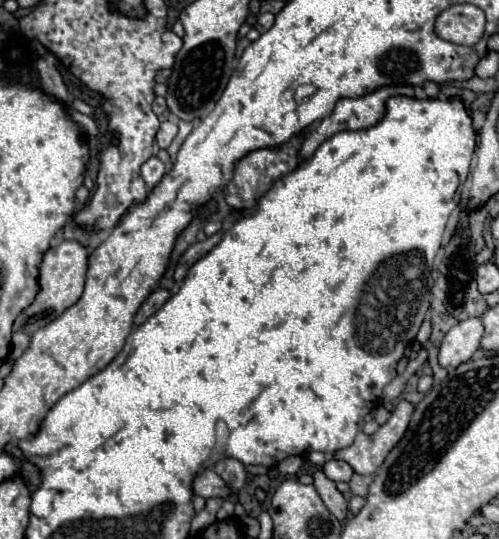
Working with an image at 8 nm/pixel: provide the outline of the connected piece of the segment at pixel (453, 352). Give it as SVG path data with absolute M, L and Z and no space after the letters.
M469 317L451 327L451 331L443 337L439 347L439 365L441 367L457 367L473 357L479 349L483 337L483 323L479 317Z

